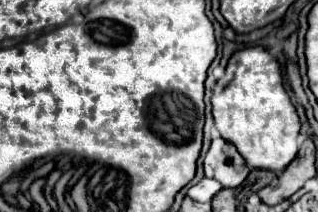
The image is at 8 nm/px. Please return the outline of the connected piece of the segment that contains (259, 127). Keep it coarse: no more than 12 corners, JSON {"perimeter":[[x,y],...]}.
{"perimeter":[[232,54],[212,116],[250,168],[280,172],[300,118],[280,62]]}

